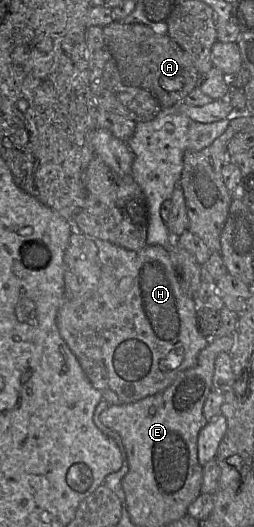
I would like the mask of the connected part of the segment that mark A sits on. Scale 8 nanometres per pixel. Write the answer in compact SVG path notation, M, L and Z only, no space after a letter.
M113 21L102 29L122 81L128 86L148 90L162 108L179 105L198 87L201 75L191 57L166 33L157 33L144 24L122 21Z

